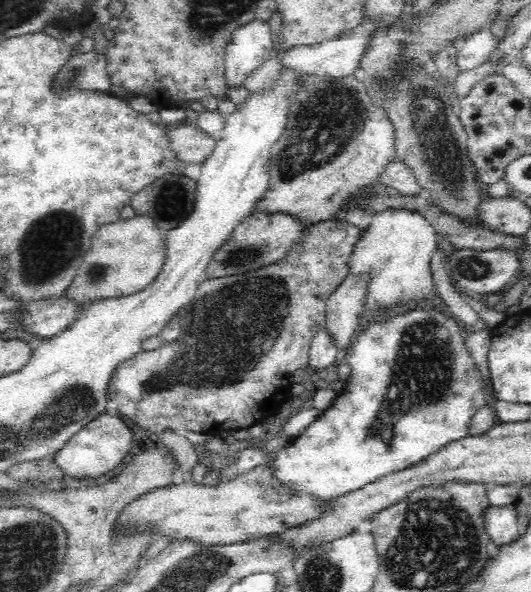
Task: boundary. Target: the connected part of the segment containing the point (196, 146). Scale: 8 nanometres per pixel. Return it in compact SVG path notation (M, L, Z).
M176 124L165 134L170 152L183 164L203 163L214 149L215 137L199 127Z

